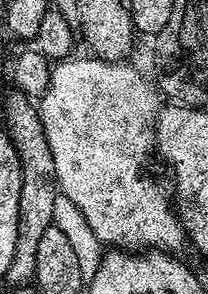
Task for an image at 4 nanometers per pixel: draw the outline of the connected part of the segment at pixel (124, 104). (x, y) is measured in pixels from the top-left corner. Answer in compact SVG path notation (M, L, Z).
M78 56L70 57L68 60L61 60L56 63L49 71L49 86L45 89L45 93L40 95L39 98L39 109L41 112L41 123L43 124L43 132L47 136L47 144L51 144L51 160L55 160L55 173L57 173L57 185L59 187L60 193L65 195L66 197L70 198L71 201L74 202L75 208L79 210L83 214L85 220L87 220L87 224L91 226L91 232L94 233L94 236L98 238L98 240L104 244L106 247L113 248L160 248L166 252L177 252L177 249L180 248L181 245L186 245L187 242L187 235L185 233L185 229L181 226L181 223L175 213L175 206L174 203L171 201L170 195L167 193L165 195L165 190L163 187L160 186L159 183L156 182L153 178L144 178L141 175L141 165L144 164L145 161L149 158L149 153L152 155L155 150L155 121L157 119L157 111L159 109L159 101L157 102L157 98L159 99L159 94L156 89L152 85L149 86L145 83L145 78L141 74L137 74L137 70L133 66L125 66L129 65L126 64L124 61L119 62L107 62L104 58L98 58L96 56L88 56L89 58L77 58Z

